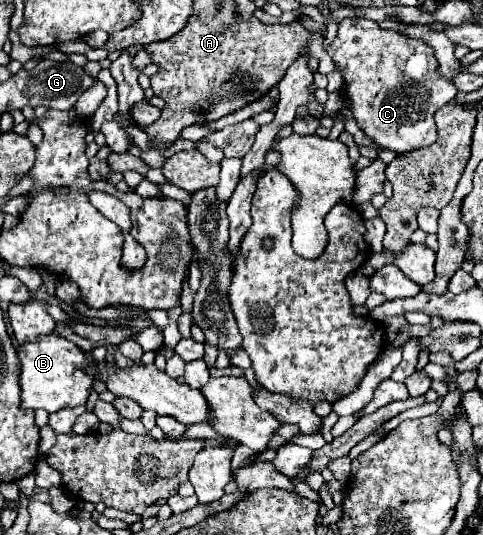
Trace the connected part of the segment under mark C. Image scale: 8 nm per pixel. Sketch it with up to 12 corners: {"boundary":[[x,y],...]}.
{"boundary":[[341,20],[353,118],[395,152],[437,140],[457,88],[427,42]]}

